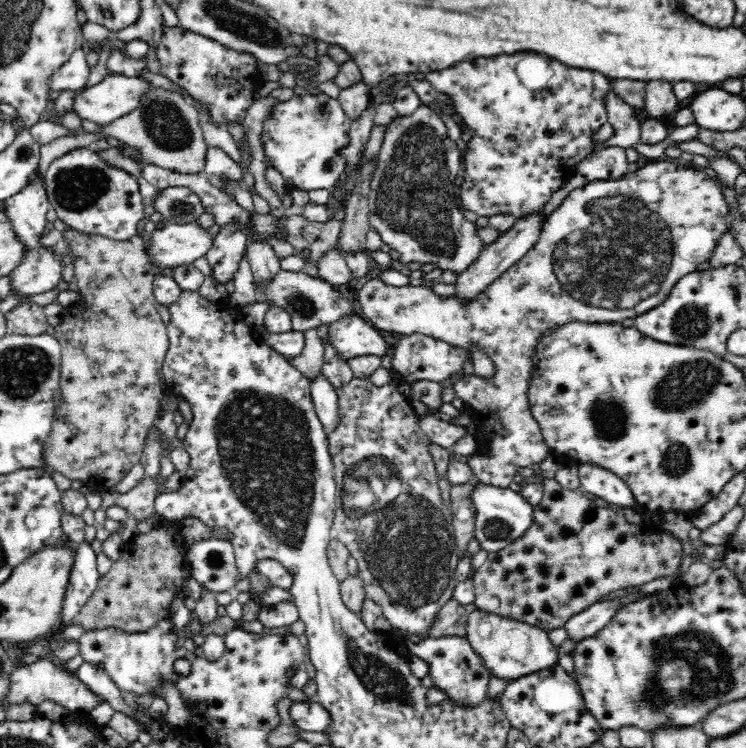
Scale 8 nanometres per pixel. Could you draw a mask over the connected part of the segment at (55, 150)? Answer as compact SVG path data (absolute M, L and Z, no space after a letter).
M84 132L84 134L78 134L78 136L66 136L57 137L50 143L40 146L40 160L38 161L38 171L42 177L45 176L46 170L50 163L69 152L74 148L79 147L91 147L93 141L97 141L101 138L101 134Z

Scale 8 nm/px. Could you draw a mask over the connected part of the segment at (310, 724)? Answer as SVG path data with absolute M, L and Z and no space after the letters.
M314 699L292 701L288 714L298 729L308 732L321 732L326 726L330 726L330 715Z

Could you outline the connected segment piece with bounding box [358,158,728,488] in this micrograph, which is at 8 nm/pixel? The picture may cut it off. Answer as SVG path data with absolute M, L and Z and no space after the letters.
M661 158L659 160L645 160L640 166L632 171L625 172L620 178L612 180L593 180L569 192L561 204L550 214L545 217L541 236L534 248L527 250L522 258L508 267L498 278L494 279L481 293L473 296L471 299L464 299L460 295L442 297L432 291L430 286L392 286L386 284L380 278L371 278L367 281L358 292L358 302L362 306L362 312L366 314L374 327L388 332L396 332L401 335L414 333L425 334L426 336L437 338L447 342L452 346L457 346L462 350L472 350L474 346L478 347L480 352L484 352L492 361L494 374L490 377L482 377L476 373L464 375L452 382L455 398L462 400L465 404L464 410L470 417L471 423L474 424L476 431L471 434L476 441L476 450L466 458L466 465L470 467L474 480L481 484L498 486L499 488L508 488L513 482L515 476L521 474L522 469L530 468L533 464L540 464L551 452L547 446L541 428L530 410L530 401L528 401L528 386L532 370L534 370L534 354L538 348L538 340L546 336L548 332L556 330L558 326L570 324L570 322L584 322L588 324L616 324L621 323L626 318L634 318L644 314L647 310L652 310L660 306L669 296L674 285L686 274L696 271L696 266L706 262L714 252L718 240L726 233L726 215L728 214L728 201L725 199L722 183L719 183L713 174L708 174L704 170L695 168L692 165L681 163L675 160Z

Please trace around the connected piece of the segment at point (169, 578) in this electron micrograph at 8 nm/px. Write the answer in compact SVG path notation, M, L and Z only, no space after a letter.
M164 519L164 523L166 526L161 524L153 530L154 525L149 532L134 534L133 538L122 544L121 557L112 563L108 574L99 578L96 590L82 606L72 623L78 623L86 630L114 627L127 633L137 633L148 630L158 621L170 616L172 601L176 598L176 594L183 593L184 582L191 578L190 557L188 557L191 545L182 536L184 522Z

